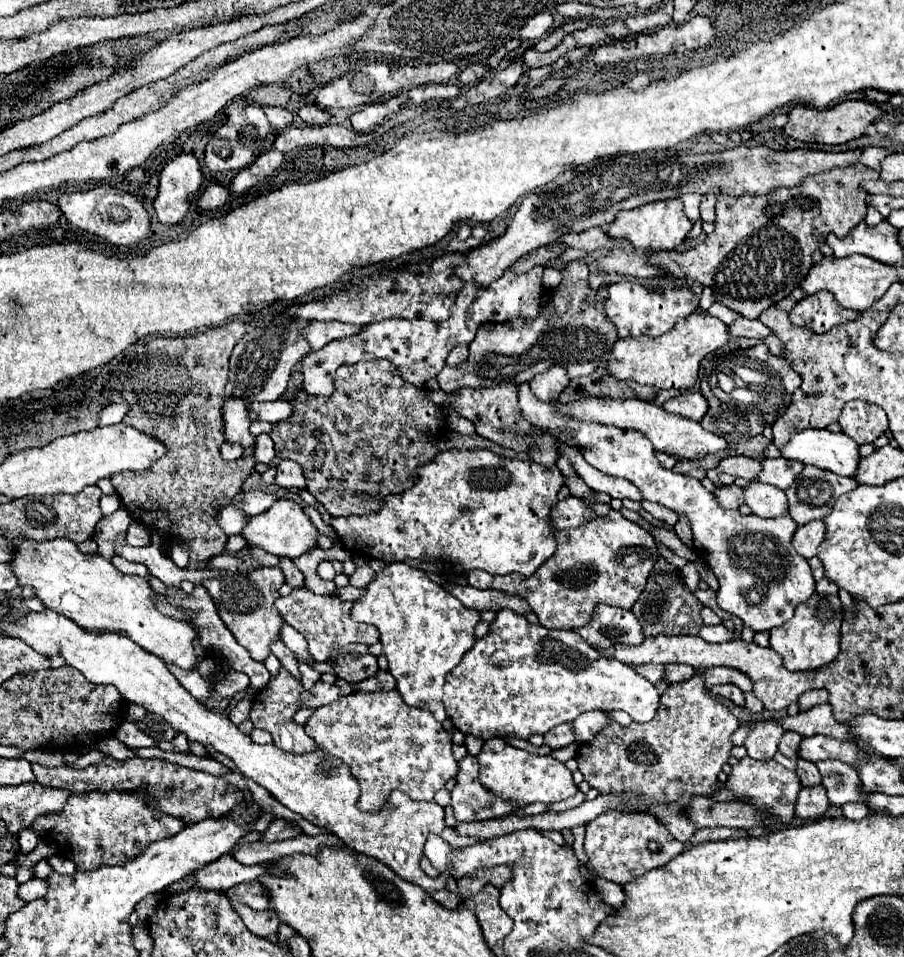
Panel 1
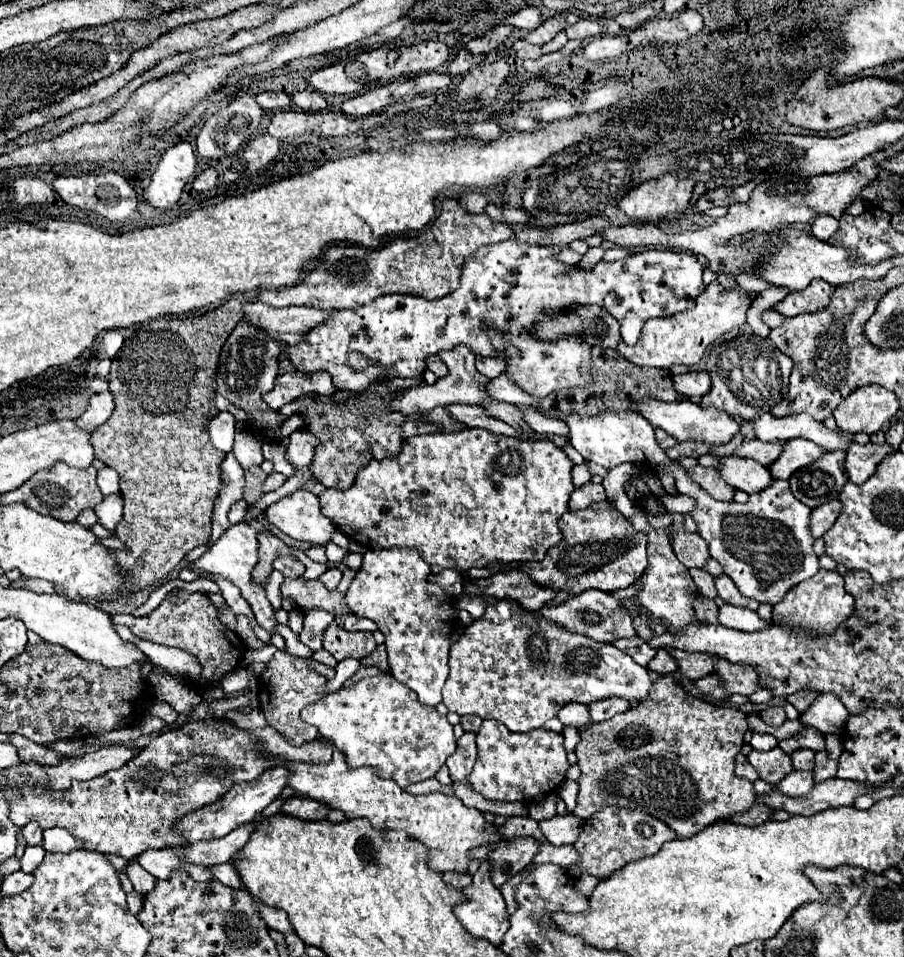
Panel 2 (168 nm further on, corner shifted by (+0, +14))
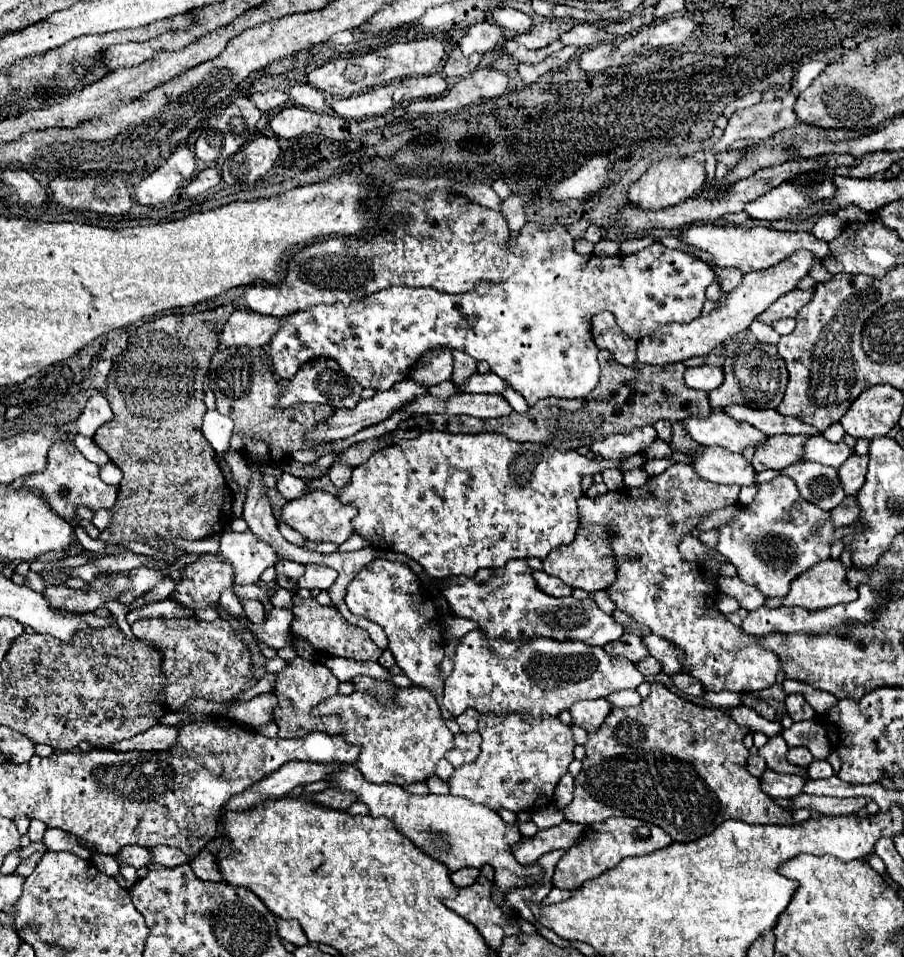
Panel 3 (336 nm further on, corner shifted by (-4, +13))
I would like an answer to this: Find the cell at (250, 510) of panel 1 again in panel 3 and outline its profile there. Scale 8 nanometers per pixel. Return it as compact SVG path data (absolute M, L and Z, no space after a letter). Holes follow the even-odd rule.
M282 473L282 477L278 479L276 487L278 487L278 491L284 495L286 501L288 501L288 499L296 499L296 497L300 497L302 493L308 491L308 489L306 489L306 483L304 483L302 479L290 475L290 473Z

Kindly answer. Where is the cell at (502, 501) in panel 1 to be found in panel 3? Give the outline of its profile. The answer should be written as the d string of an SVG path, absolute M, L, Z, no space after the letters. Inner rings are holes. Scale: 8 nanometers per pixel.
M424 431L416 439L402 441L402 443L396 443L396 445L390 445L386 449L376 451L364 465L358 465L352 471L350 485L346 485L338 491L338 501L344 505L358 507L358 515L352 519L352 525L354 525L354 531L360 537L364 537L372 549L404 553L410 559L418 561L424 567L424 571L434 579L446 579L446 577L454 577L454 575L472 577L482 567L504 567L510 559L526 559L526 557L546 559L552 549L556 549L560 545L568 545L570 541L574 541L576 529L580 525L578 505L576 505L578 497L582 497L580 479L584 475L600 473L602 469L608 469L608 467L620 467L620 461L618 463L606 463L606 459L596 461L596 459L588 459L584 455L578 455L576 451L562 451L562 449L554 449L554 447L546 447L542 443L530 443L530 441L520 443L520 441L512 441L506 435L498 435L498 433L452 435L446 431Z

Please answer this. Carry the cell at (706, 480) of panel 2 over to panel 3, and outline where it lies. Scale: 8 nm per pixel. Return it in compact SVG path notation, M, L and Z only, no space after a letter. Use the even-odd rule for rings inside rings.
M674 463L662 475L650 477L646 485L638 489L622 489L616 493L606 493L594 499L580 497L578 513L582 523L600 523L610 525L620 537L612 539L612 551L618 561L618 577L616 583L608 589L608 595L616 603L616 607L634 617L634 621L650 627L652 633L668 639L676 647L686 653L684 671L702 681L706 691L736 691L736 693L752 693L760 689L768 689L774 685L774 679L780 671L778 657L772 651L766 651L758 645L756 637L746 635L714 607L716 589L710 587L702 575L702 567L696 563L686 563L678 553L678 543L684 535L690 533L692 527L704 519L710 511L730 507L738 503L740 487L734 485L716 485L706 479L700 479L692 465Z

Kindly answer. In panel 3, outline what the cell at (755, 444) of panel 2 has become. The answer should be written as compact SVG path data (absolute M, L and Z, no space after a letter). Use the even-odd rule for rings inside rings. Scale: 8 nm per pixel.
M774 435L754 453L752 466L757 473L764 469L784 469L802 459L806 435Z

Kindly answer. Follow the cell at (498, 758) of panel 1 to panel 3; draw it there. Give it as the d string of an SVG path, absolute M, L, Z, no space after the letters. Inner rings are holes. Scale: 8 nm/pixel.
M480 715L478 733L482 735L482 753L474 763L460 767L450 777L450 793L466 797L474 803L482 803L492 811L536 811L542 805L552 803L554 789L558 781L568 773L568 765L574 755L574 739L568 725L562 725L558 717L554 719L530 719L526 715Z

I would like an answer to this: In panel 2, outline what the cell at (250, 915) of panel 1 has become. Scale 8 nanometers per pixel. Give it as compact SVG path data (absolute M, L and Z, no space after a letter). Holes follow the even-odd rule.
M258 902L258 910L260 910L262 918L266 920L268 928L272 928L272 930L276 930L276 932L282 932L282 934L288 934L288 932L294 930L292 924L290 924L290 920L288 920L288 914L286 914L284 910L270 908L270 906L262 904L262 902Z

